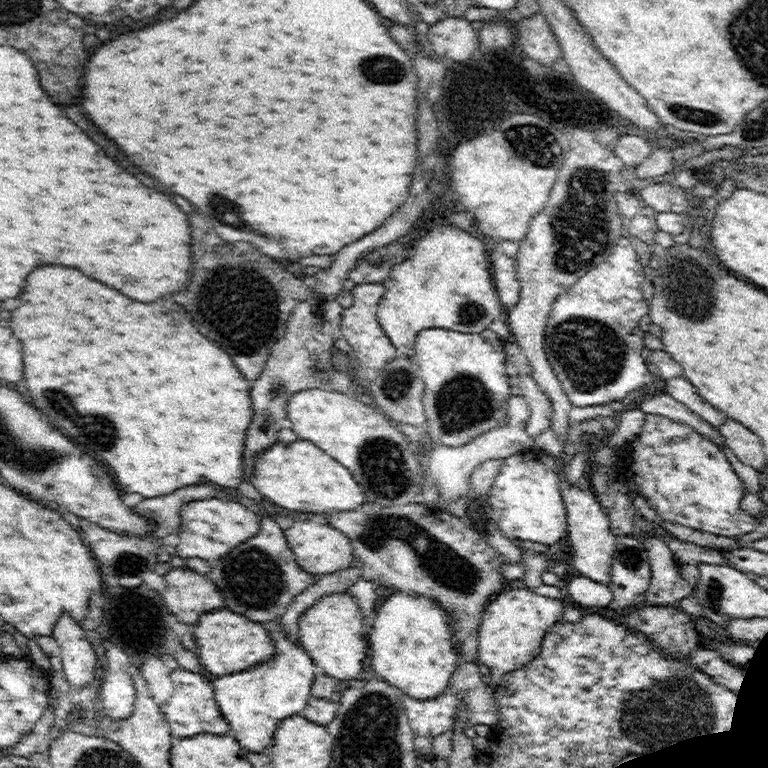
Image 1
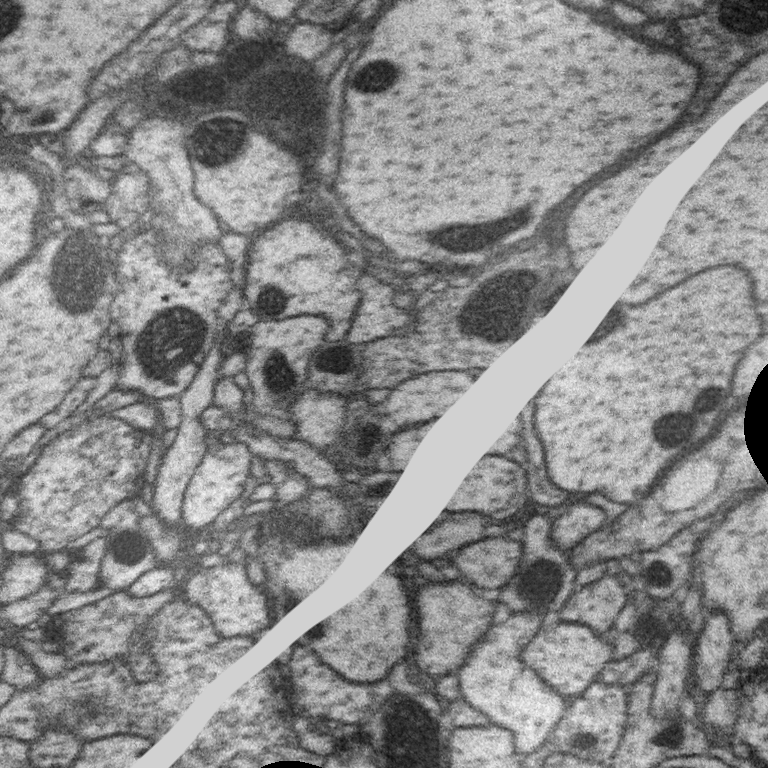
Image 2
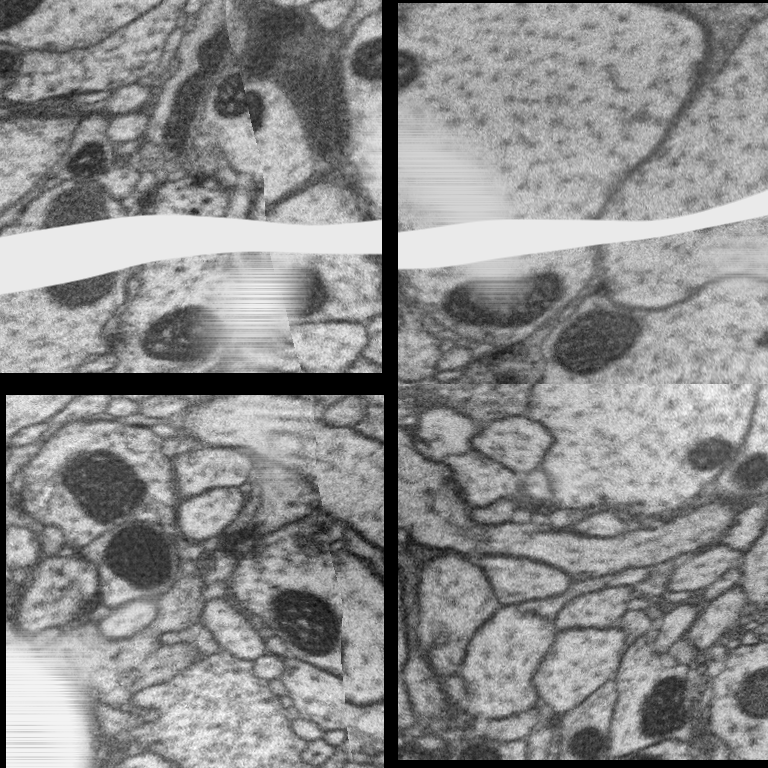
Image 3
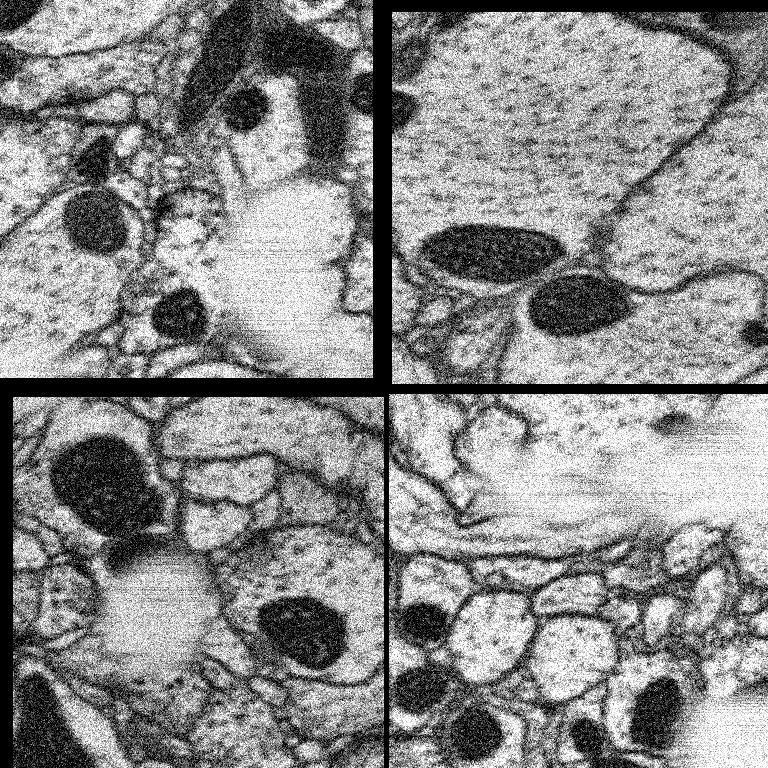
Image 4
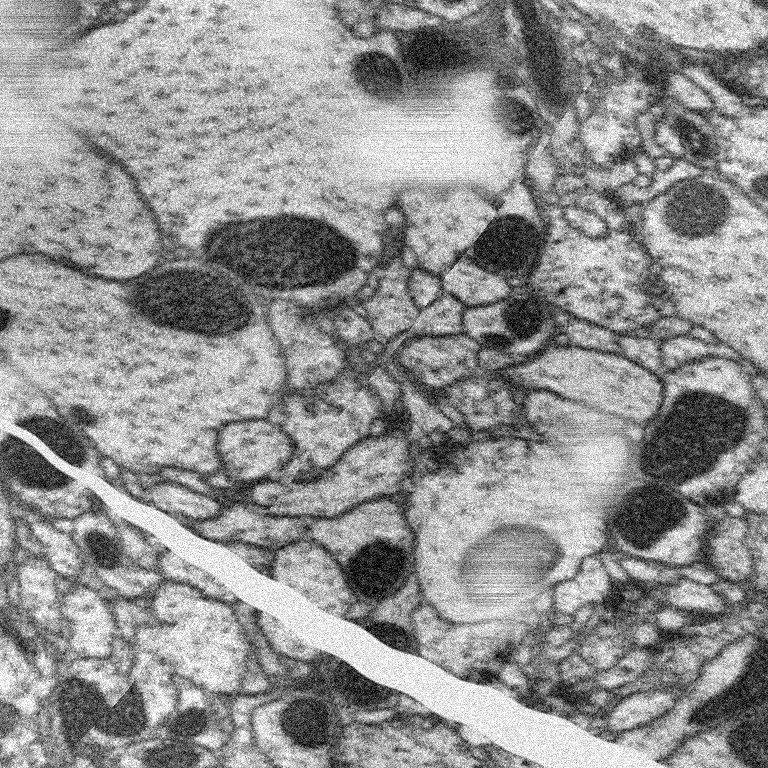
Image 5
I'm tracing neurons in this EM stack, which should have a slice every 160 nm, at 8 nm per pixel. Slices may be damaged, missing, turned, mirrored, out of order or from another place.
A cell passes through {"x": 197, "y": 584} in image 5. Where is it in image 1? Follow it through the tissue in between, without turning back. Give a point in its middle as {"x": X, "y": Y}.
{"x": 319, "y": 549}

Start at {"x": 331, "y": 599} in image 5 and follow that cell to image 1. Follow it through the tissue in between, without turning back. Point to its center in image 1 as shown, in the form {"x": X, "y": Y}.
{"x": 254, "y": 702}

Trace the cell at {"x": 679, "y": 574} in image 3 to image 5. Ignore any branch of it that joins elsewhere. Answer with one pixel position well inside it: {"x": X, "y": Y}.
{"x": 62, "y": 551}

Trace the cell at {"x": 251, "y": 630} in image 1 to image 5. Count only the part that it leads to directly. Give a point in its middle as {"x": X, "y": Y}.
{"x": 201, "y": 637}

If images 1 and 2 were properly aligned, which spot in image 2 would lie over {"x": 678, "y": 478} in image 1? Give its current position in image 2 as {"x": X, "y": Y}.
{"x": 84, "y": 479}

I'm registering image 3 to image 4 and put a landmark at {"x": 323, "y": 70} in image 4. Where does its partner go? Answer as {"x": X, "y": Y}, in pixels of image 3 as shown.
{"x": 324, "y": 51}

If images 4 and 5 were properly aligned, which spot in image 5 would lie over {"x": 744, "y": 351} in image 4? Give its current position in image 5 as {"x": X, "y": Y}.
{"x": 13, "y": 339}

